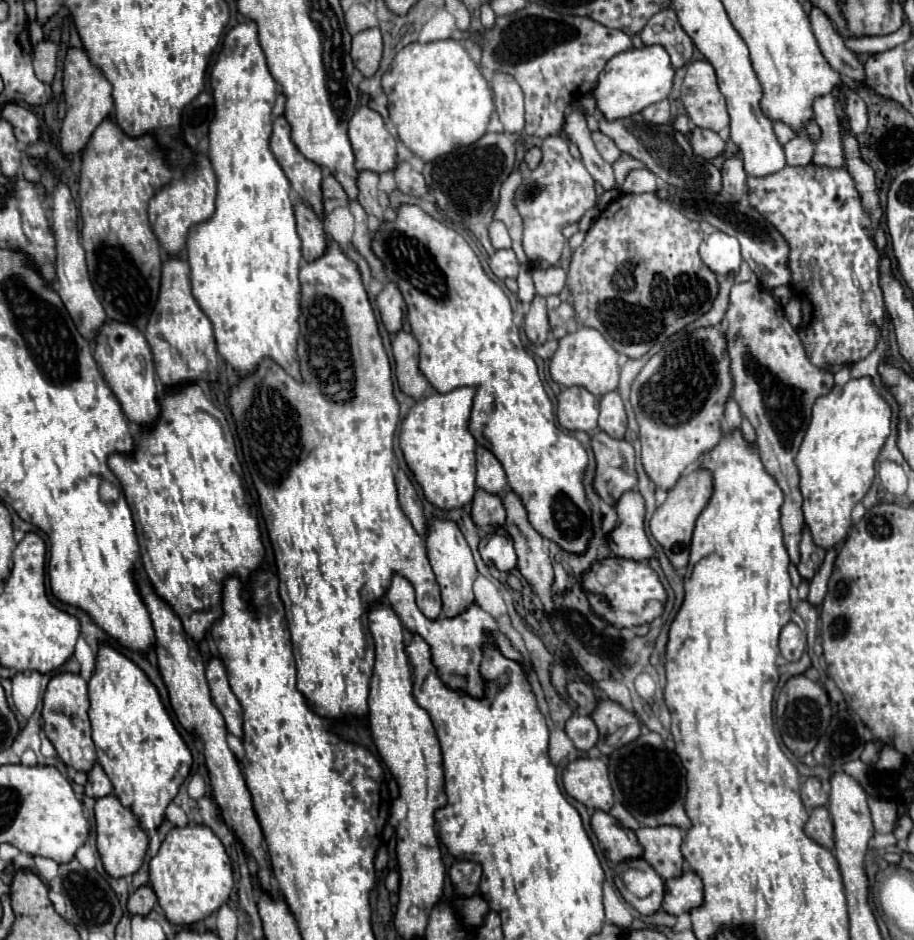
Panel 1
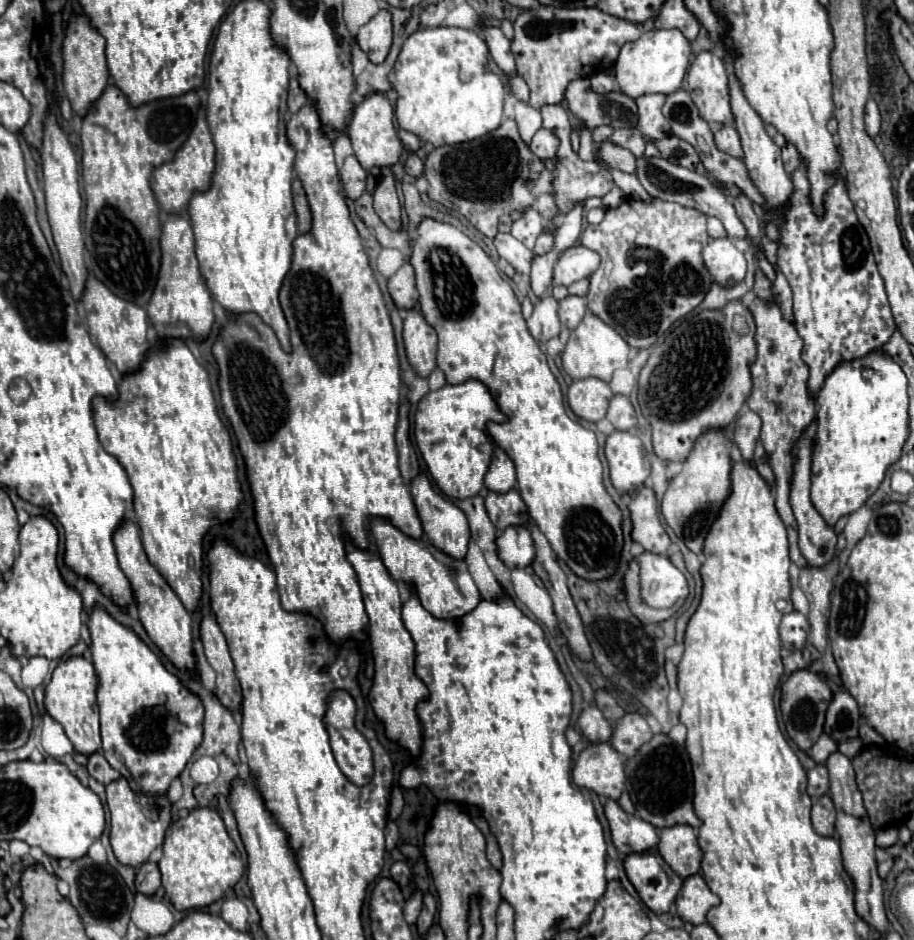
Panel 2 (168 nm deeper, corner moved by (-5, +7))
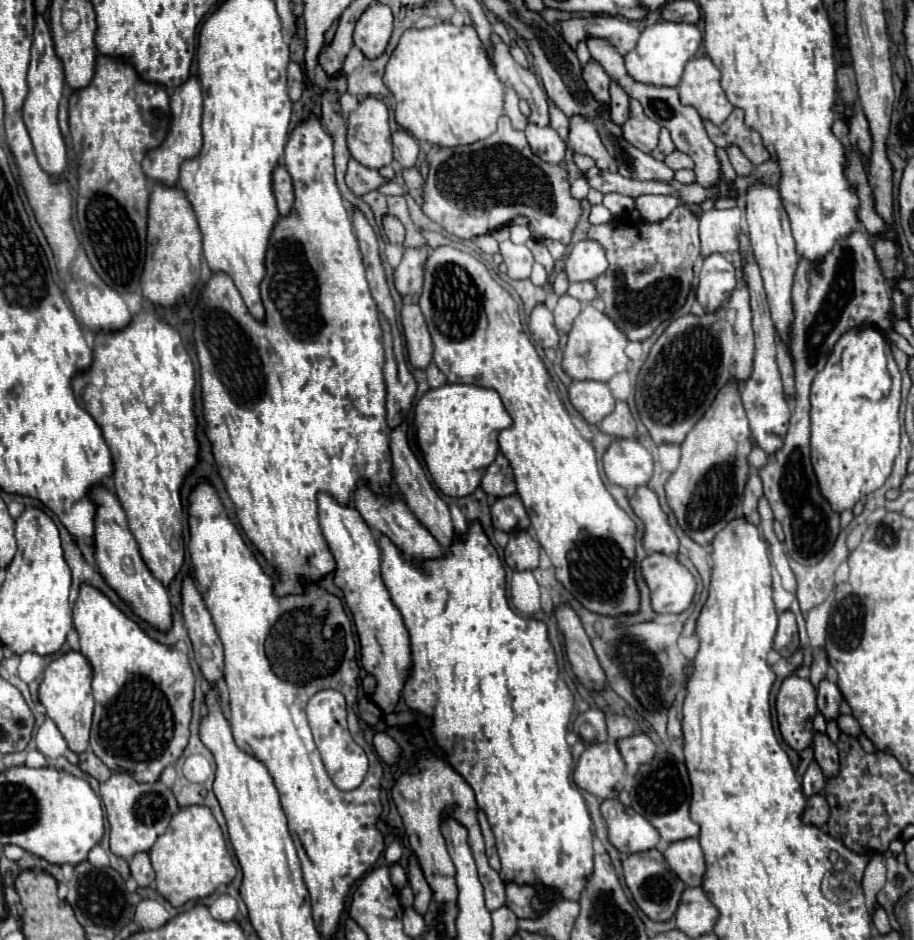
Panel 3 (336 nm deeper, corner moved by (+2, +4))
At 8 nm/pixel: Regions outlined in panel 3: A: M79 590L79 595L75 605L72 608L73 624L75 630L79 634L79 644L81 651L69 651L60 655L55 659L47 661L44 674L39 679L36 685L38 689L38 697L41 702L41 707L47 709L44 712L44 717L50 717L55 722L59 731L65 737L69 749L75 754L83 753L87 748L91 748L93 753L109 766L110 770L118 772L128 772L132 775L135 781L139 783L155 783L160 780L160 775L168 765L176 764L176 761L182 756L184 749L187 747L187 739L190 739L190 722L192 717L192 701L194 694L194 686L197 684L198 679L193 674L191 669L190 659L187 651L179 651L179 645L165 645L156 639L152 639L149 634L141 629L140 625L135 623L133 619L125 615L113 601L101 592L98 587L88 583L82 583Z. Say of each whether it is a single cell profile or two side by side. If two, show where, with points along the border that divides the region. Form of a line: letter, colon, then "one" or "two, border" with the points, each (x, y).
A: two, border (79, 652), (85, 657), (92, 671), (90, 687), (93, 714), (89, 747)

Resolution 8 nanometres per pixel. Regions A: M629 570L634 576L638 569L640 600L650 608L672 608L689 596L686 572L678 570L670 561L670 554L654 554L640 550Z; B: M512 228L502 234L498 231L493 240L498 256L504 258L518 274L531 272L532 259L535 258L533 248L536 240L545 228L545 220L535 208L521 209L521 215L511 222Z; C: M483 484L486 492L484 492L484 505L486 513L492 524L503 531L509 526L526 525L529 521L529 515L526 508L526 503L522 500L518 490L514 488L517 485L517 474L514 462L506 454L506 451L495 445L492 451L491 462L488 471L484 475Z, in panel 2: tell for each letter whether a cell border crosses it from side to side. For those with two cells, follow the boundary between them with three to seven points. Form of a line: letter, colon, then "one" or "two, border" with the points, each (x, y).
A: one
B: two, border (508, 231), (520, 240), (532, 251)
C: two, border (514, 489), (511, 488), (503, 492), (486, 491)

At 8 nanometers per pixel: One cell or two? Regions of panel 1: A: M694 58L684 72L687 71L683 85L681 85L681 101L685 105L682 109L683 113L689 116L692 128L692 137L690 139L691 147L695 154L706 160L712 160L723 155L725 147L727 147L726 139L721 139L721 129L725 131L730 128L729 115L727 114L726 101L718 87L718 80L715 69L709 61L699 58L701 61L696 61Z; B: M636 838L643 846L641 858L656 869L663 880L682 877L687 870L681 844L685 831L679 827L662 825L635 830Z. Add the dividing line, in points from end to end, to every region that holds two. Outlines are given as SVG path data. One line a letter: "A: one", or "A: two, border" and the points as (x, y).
A: two, border (693, 126), (710, 128), (720, 133)
B: one

